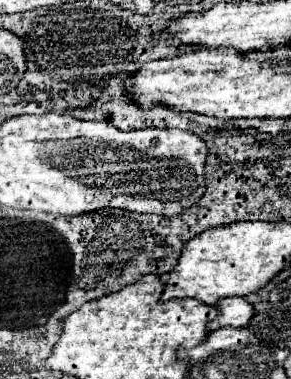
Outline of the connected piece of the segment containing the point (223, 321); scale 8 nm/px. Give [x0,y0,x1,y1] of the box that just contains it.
[209,296,255,330]

